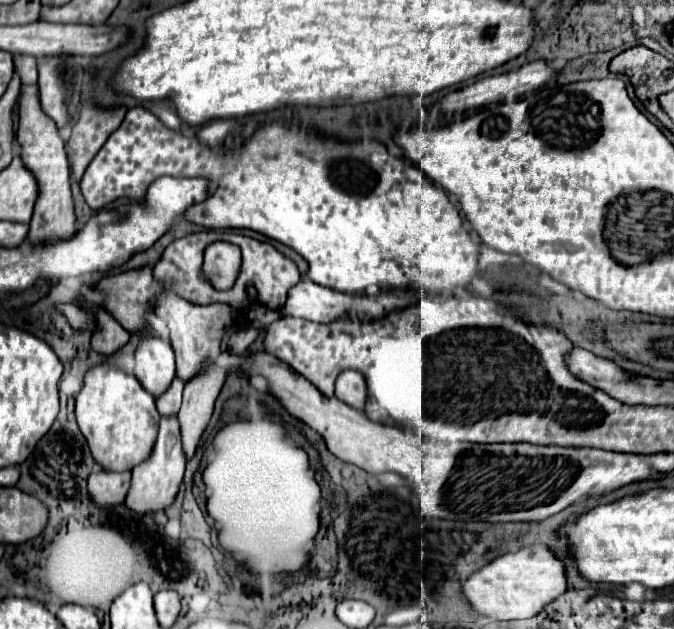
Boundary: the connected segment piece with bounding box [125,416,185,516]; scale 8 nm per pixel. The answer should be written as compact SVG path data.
M177 416L161 418L159 436L157 436L155 448L151 452L151 458L133 468L131 490L129 490L127 498L125 498L125 506L129 510L141 514L141 516L169 508L175 502L175 496L177 496L179 486L183 482L183 472L185 472L185 456L183 456L183 450L181 450Z

